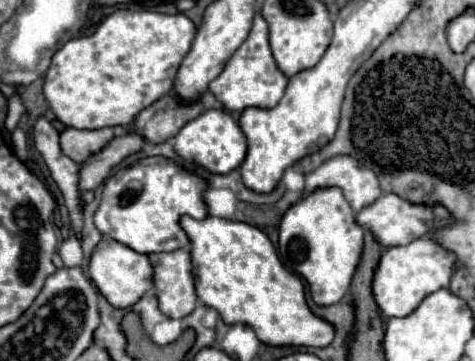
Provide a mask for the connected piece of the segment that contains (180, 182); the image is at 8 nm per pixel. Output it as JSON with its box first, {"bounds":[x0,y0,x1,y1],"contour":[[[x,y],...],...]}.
{"bounds":[93,157,207,255],"contour":[[[145,157],[127,169],[119,169],[105,181],[101,203],[93,213],[95,227],[129,249],[149,255],[187,247],[187,235],[179,229],[179,217],[207,217],[203,201],[205,181],[181,169],[165,157]]]}

